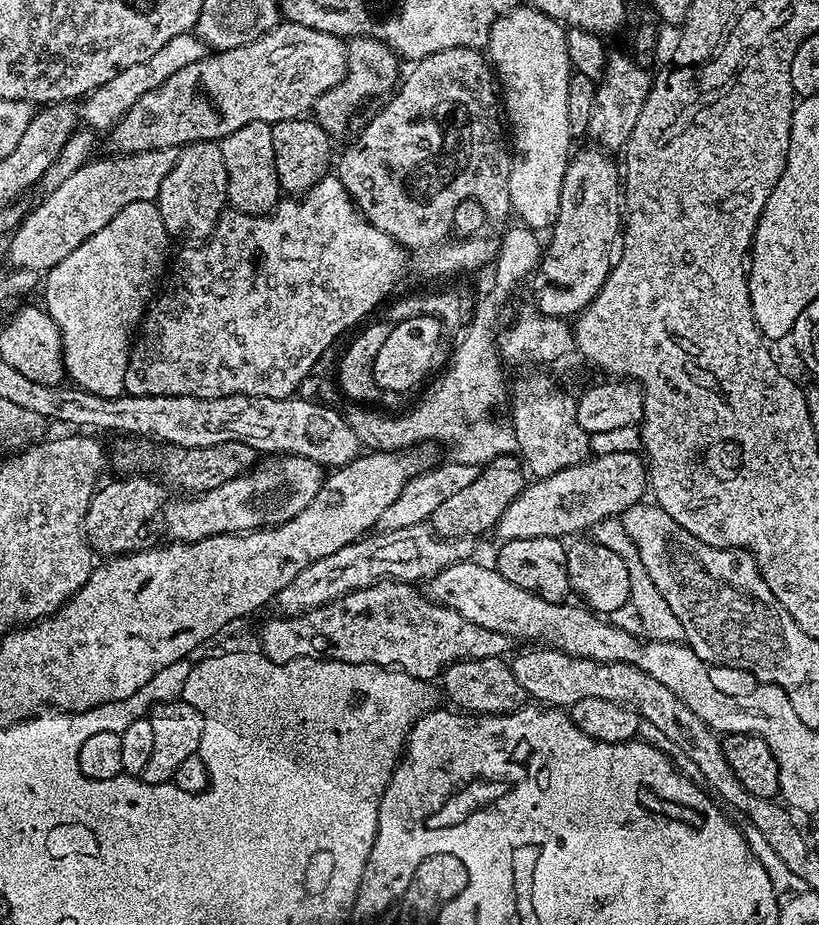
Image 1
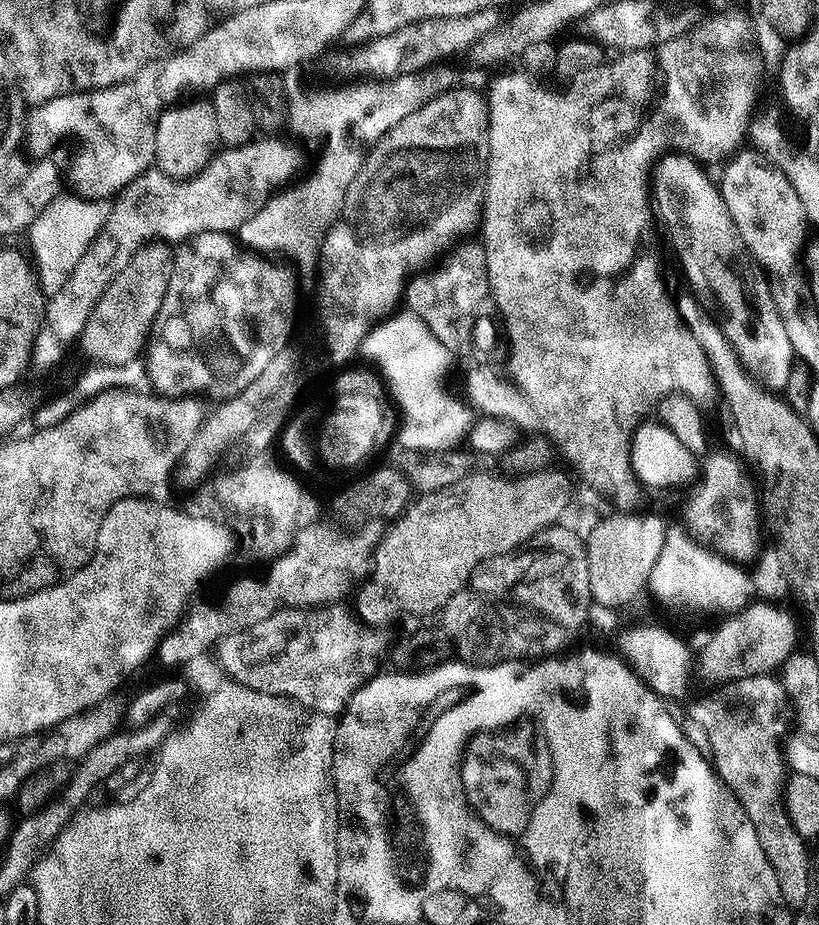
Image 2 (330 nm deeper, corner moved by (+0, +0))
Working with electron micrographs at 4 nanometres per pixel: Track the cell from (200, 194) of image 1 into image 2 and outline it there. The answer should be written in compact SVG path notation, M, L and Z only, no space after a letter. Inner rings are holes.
M180 102L171 108L165 108L156 120L156 158L154 164L164 175L172 177L173 180L187 180L199 174L216 155L220 144L218 126L214 123L214 110L211 103L184 103L188 102Z

